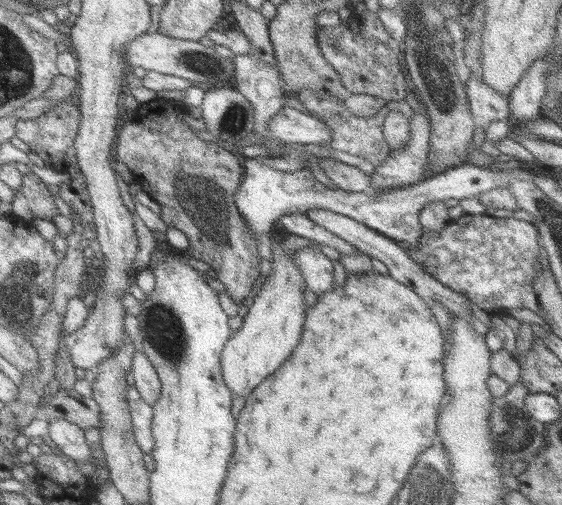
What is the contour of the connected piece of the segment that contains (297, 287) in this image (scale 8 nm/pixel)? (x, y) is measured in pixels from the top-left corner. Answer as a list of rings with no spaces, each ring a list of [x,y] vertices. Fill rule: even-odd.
[[[273,233],[270,236],[272,251],[272,273],[268,275],[260,292],[243,317],[240,329],[233,333],[224,345],[220,355],[222,381],[230,389],[233,397],[247,396],[260,382],[272,375],[300,342],[306,305],[303,290],[306,285],[300,275],[294,254],[286,253],[281,244],[282,237]]]

